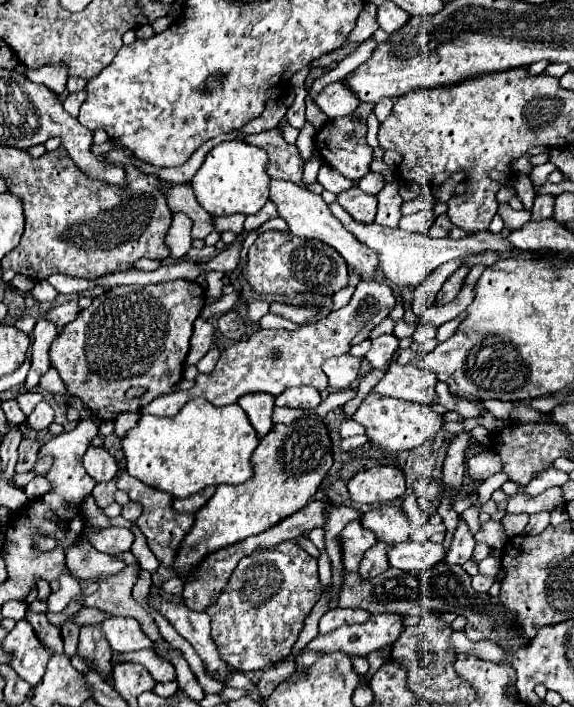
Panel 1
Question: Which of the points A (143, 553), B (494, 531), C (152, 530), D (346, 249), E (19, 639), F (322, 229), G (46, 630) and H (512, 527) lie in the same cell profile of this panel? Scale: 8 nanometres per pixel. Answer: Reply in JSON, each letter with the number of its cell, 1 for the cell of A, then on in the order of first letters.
{"A":1,"B":2,"C":3,"D":4,"E":5,"F":4,"G":6,"H":7}

